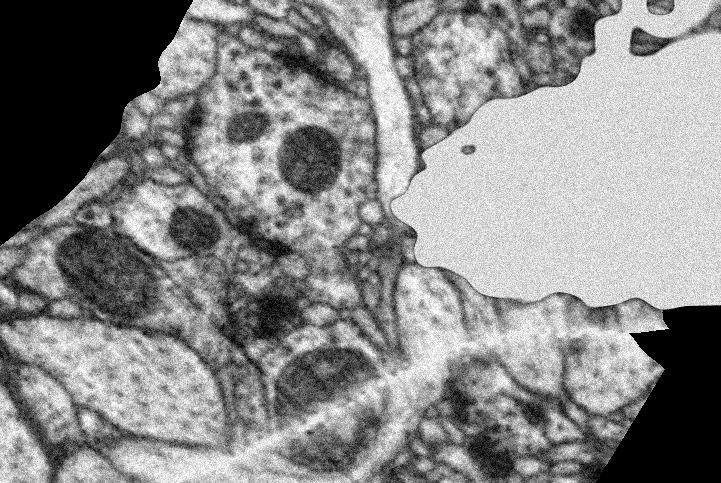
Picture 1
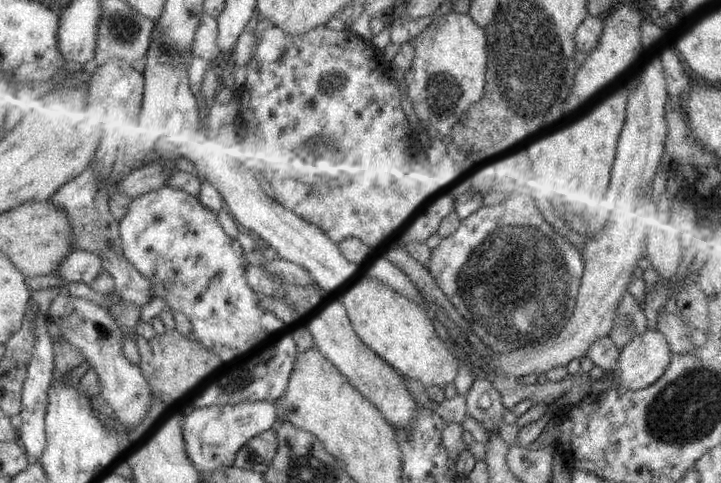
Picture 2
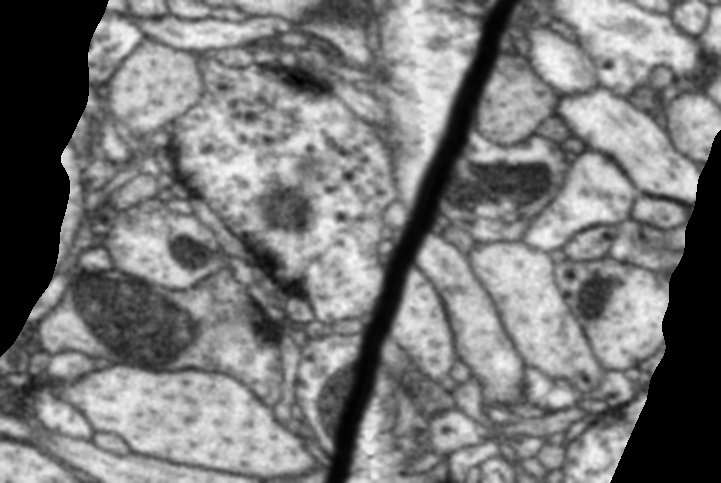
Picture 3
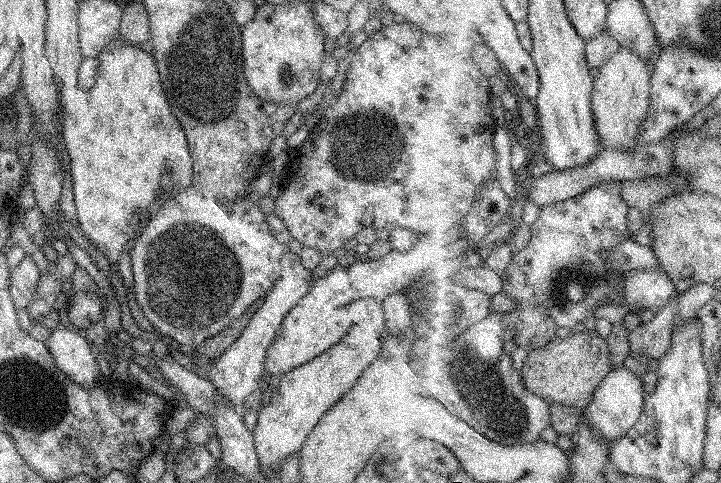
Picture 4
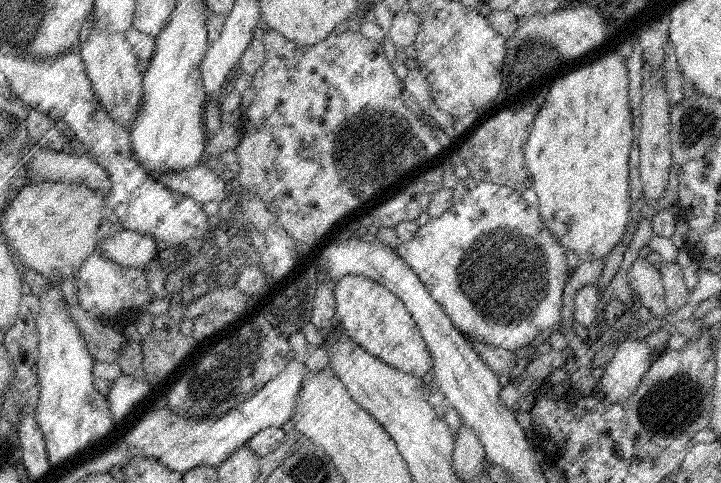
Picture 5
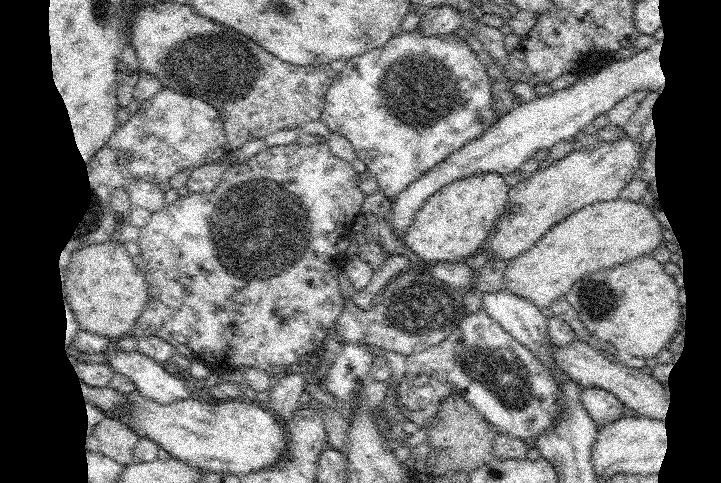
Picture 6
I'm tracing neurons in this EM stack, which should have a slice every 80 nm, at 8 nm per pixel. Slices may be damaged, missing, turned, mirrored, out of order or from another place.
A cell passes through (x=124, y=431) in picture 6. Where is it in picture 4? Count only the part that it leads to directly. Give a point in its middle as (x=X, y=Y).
(x=583, y=8)

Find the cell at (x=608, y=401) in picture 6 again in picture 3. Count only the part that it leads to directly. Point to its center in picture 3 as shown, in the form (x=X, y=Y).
(x=666, y=214)

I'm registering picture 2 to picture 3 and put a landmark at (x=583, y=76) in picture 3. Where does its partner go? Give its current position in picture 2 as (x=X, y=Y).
(x=133, y=418)

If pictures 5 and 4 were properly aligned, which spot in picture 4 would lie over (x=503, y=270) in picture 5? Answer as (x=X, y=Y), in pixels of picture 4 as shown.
(x=192, y=270)

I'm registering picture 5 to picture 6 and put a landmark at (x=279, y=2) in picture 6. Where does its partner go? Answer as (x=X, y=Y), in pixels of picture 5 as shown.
(x=583, y=130)

